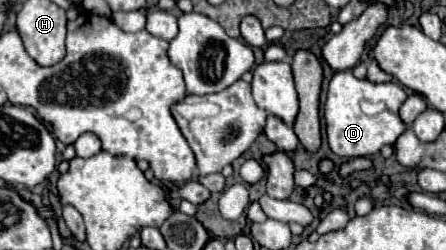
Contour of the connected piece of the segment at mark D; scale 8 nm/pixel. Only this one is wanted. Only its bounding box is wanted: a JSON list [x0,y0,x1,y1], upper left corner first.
[323,71,407,159]

